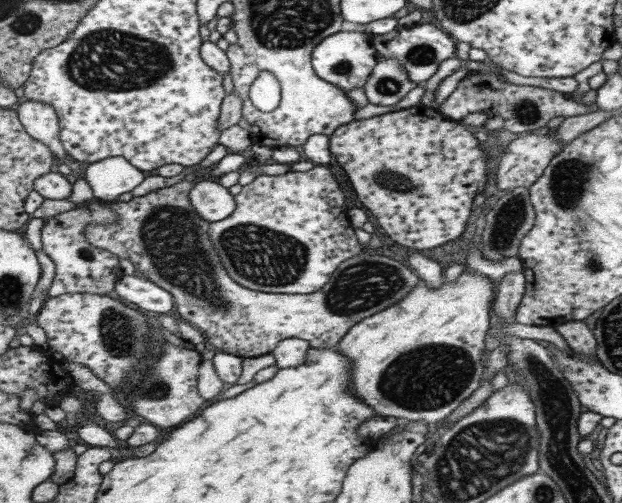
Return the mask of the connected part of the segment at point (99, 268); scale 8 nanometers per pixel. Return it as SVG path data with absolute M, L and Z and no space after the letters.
M102 200L90 201L87 206L45 220L45 225L41 229L42 248L53 259L56 267L56 277L49 290L49 297L73 293L107 295L115 291L115 286L122 276L119 257L110 250L90 243L90 239L86 237L86 226L112 225L118 221L118 213Z

